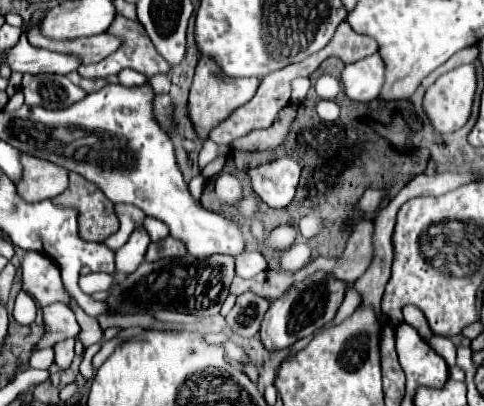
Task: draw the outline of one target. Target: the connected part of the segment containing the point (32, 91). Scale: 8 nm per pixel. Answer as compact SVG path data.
M44 73L24 75L22 91L28 105L42 105L46 109L62 109L86 97L86 91L74 85L66 75Z

